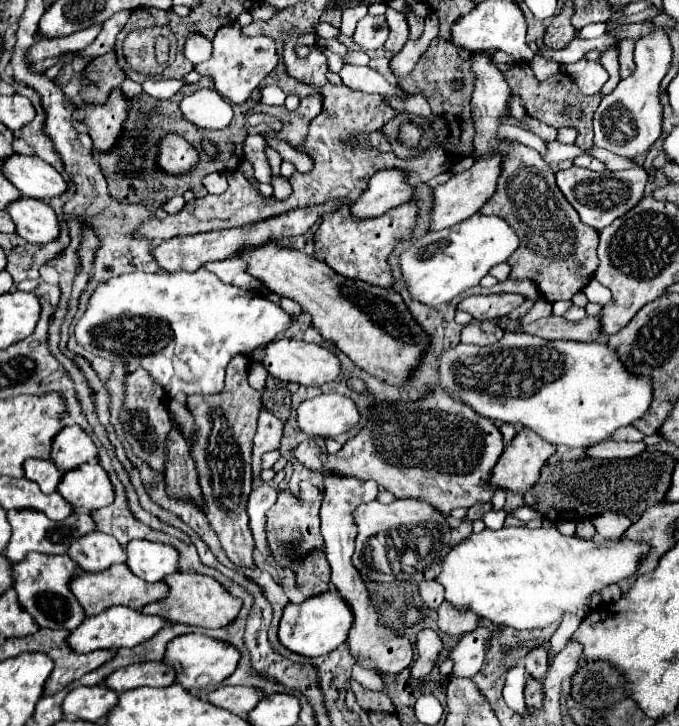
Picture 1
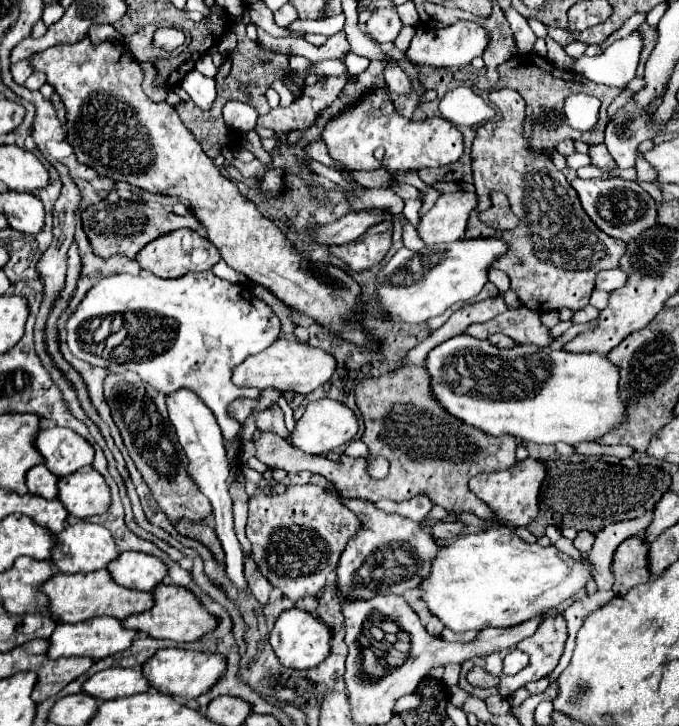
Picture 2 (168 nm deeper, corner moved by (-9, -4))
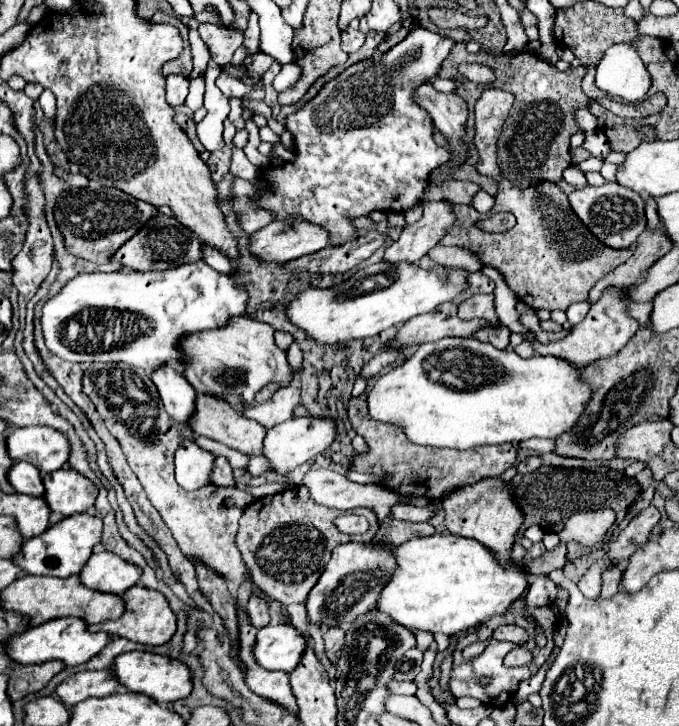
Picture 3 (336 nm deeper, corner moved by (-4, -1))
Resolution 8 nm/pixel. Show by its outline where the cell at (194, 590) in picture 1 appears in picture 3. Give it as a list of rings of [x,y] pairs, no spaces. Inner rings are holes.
[[[138,584],[134,588],[128,588],[120,598],[124,602],[124,614],[118,620],[88,626],[90,632],[106,632],[106,634],[114,634],[114,636],[138,642],[138,644],[150,644],[150,646],[166,644],[172,638],[172,634],[176,632],[176,616],[170,610],[168,600],[160,592],[148,590]]]

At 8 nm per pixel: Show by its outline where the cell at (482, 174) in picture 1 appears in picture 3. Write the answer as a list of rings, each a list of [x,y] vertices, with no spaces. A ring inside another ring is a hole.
[[[448,200],[426,202],[422,220],[402,230],[400,238],[390,248],[386,248],[384,262],[416,264],[430,248],[434,248],[440,242],[444,230],[452,224],[454,224],[454,212]]]

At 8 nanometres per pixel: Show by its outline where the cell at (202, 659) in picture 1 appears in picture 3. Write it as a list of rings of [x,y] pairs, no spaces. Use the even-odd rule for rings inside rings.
[[[124,652],[116,656],[110,672],[114,678],[126,686],[130,692],[140,692],[150,696],[156,702],[174,702],[180,698],[186,698],[192,692],[192,682],[190,682],[190,670],[168,656],[160,654],[150,654],[150,652]]]

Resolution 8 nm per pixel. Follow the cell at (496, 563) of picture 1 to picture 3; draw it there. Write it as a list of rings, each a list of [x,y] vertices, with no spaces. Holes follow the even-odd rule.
[[[432,534],[426,538],[412,538],[400,546],[394,546],[392,554],[396,558],[396,570],[392,572],[388,584],[382,588],[376,608],[408,630],[444,632],[454,636],[464,628],[482,624],[496,614],[504,614],[508,606],[520,598],[528,584],[528,574],[520,566],[502,564],[482,544],[462,536]]]

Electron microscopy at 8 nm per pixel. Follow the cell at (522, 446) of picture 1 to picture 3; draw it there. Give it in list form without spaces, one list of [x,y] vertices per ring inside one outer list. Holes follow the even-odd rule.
[[[484,478],[468,488],[454,490],[444,498],[444,512],[446,512],[444,524],[448,532],[484,544],[496,558],[508,556],[524,520],[516,504],[512,504],[512,496],[504,492],[504,484],[506,482],[498,478]]]

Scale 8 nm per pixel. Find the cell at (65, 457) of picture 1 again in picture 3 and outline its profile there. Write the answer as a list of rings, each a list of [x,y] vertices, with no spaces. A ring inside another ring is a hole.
[[[48,426],[16,428],[6,438],[6,450],[14,462],[30,462],[44,476],[68,462],[70,444],[64,434]]]

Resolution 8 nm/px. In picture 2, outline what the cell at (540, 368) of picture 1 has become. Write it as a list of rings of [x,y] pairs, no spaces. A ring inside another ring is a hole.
[[[457,335],[429,351],[425,361],[431,373],[431,387],[437,401],[461,421],[481,427],[489,435],[513,435],[533,443],[589,443],[617,429],[627,421],[629,405],[619,397],[619,367],[601,353],[571,353],[565,349],[515,345],[511,349],[493,347],[487,339]]]

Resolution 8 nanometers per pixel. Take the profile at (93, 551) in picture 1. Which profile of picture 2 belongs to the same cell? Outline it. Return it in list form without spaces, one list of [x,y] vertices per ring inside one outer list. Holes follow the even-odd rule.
[[[79,521],[77,525],[65,527],[57,535],[57,547],[53,549],[51,561],[63,573],[87,573],[87,571],[97,571],[97,569],[107,567],[117,557],[119,557],[117,543],[115,543],[115,539],[111,537],[111,533],[105,527],[89,523],[89,521]]]

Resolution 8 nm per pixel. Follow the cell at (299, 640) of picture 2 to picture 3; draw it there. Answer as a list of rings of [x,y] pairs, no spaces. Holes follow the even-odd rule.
[[[270,624],[268,628],[260,628],[252,648],[256,664],[266,670],[282,672],[292,672],[292,668],[296,668],[300,652],[304,652],[304,640],[300,640],[300,632],[288,628],[288,624]]]

